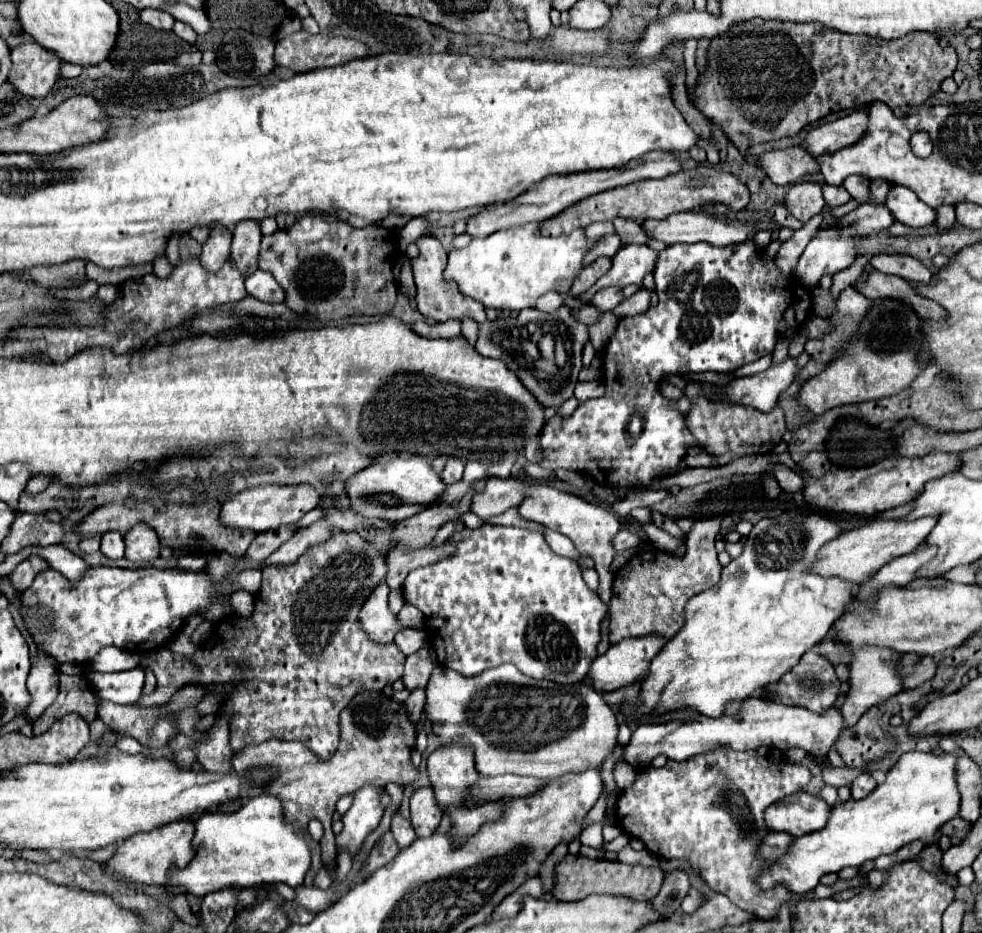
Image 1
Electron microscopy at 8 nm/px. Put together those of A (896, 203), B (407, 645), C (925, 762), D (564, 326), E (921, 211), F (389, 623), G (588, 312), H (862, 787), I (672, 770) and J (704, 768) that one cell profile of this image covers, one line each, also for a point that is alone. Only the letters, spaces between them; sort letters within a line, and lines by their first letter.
A E
B
C
D
F
G
H
I J

